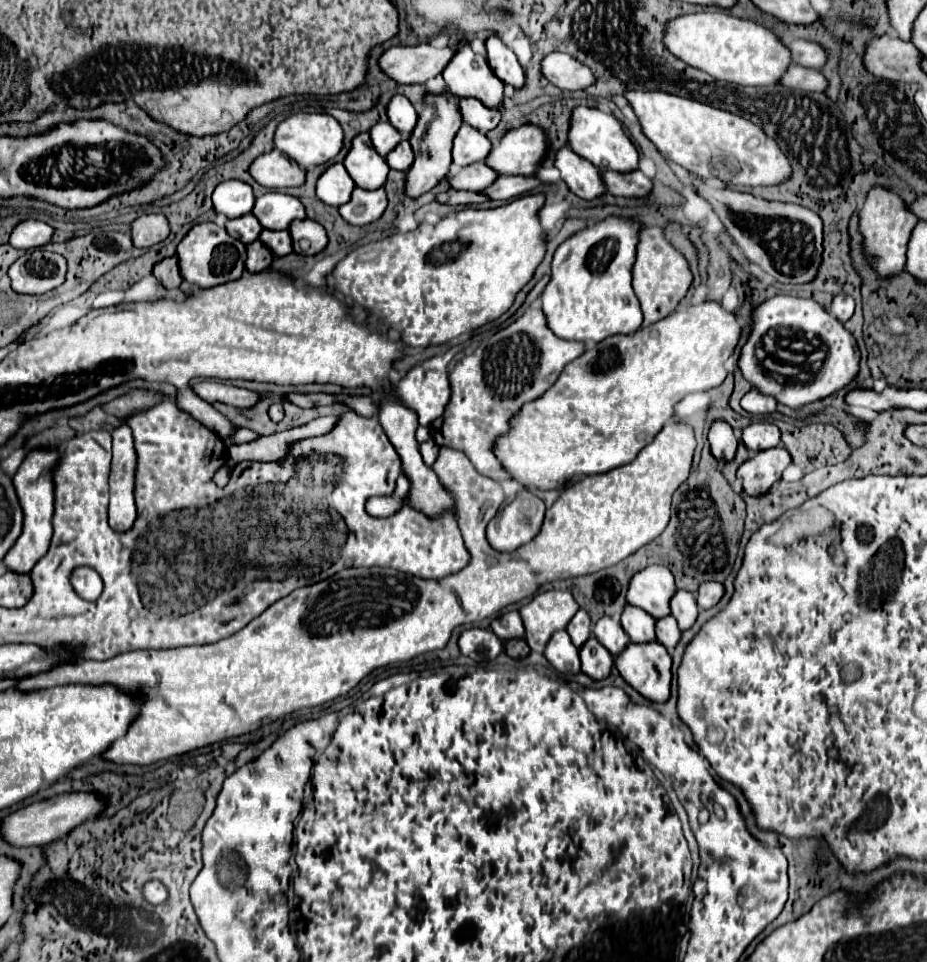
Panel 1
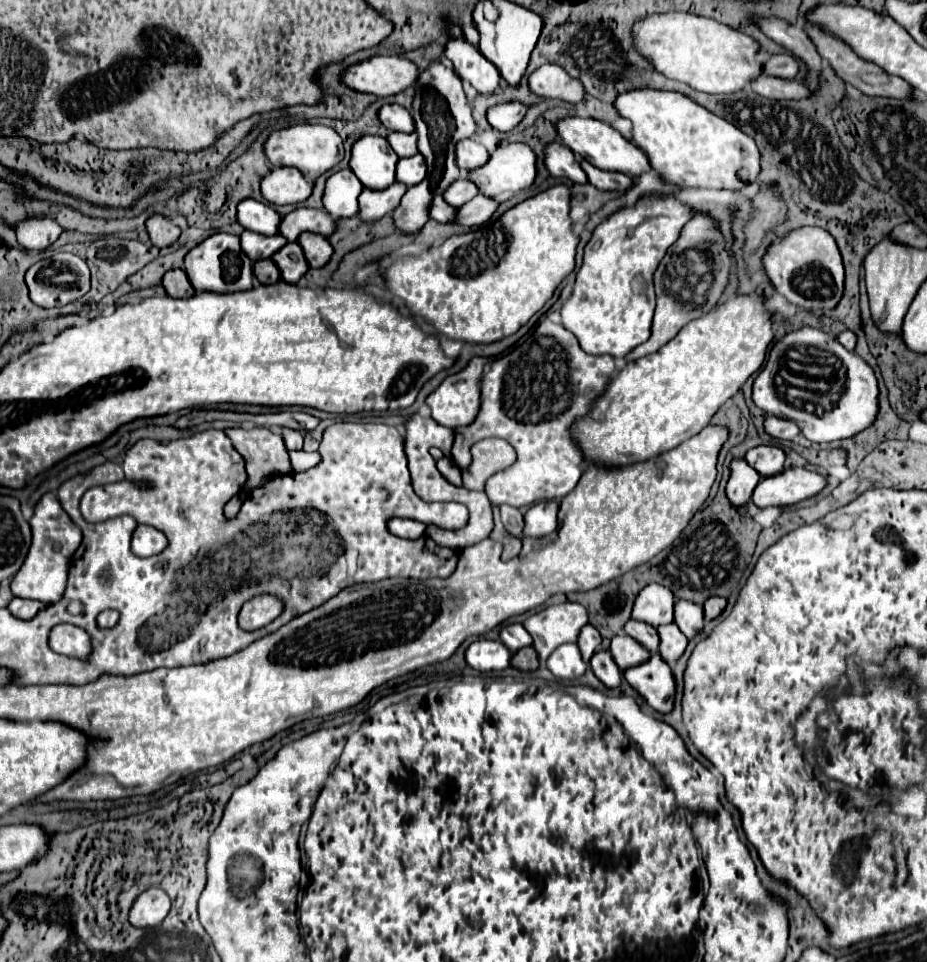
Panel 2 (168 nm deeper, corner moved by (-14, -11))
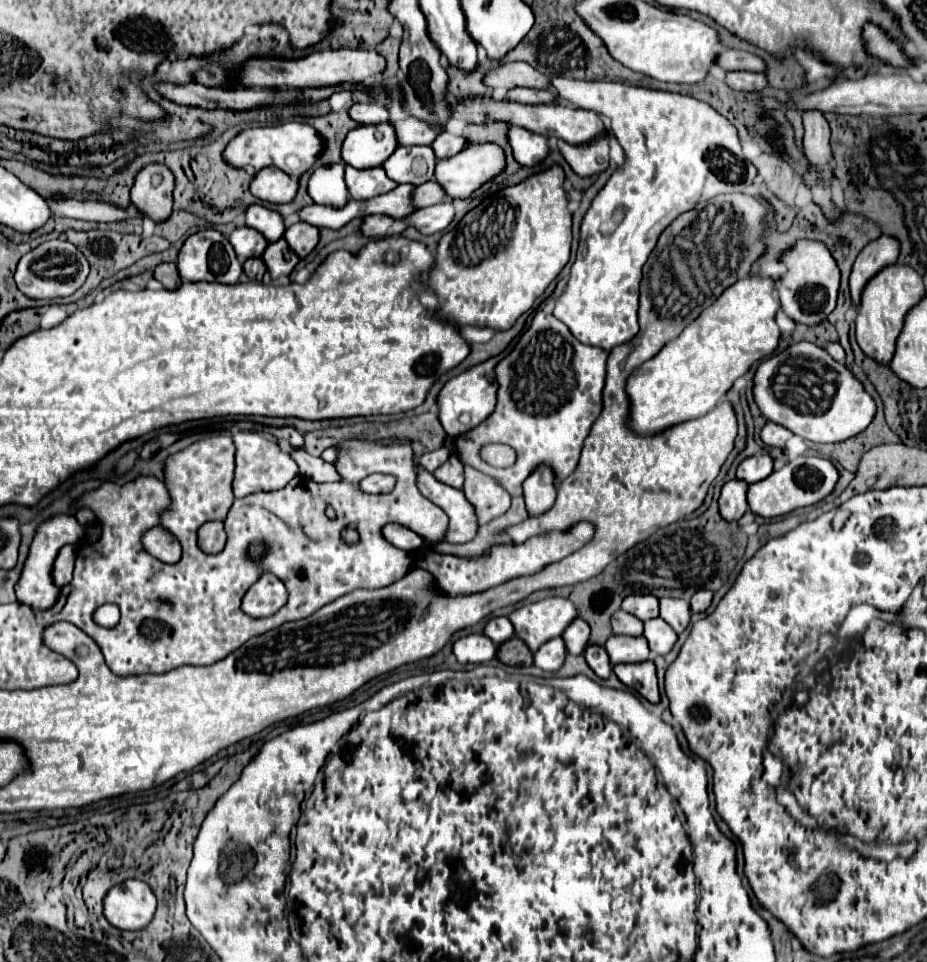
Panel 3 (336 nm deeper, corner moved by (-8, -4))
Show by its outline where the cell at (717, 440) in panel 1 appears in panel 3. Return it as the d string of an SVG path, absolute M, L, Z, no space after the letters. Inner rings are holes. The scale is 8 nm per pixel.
M741 479L727 481L719 495L721 515L727 521L739 521L747 509L747 483L741 483Z

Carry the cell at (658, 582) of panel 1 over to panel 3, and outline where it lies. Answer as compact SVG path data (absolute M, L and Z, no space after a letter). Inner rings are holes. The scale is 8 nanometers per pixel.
M629 595L621 607L641 621L659 617L659 599L655 595Z

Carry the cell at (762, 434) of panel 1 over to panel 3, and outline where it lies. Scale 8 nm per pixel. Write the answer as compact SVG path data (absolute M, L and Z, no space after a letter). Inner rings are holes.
M759 453L741 461L741 465L737 467L737 477L747 483L755 483L771 475L771 471L773 471L773 459L767 453Z

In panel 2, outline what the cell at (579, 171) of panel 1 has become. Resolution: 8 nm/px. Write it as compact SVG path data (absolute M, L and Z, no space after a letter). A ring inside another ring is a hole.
M553 140L545 146L543 154L545 154L545 166L551 176L567 178L577 184L587 184L587 176L583 174L583 170L579 170L579 162L573 156L573 152L567 150L567 146Z

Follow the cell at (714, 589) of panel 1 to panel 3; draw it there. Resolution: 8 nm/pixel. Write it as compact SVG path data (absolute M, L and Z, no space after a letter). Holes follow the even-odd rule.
M709 589L697 591L697 593L691 597L691 611L693 611L693 613L703 613L703 611L707 611L707 607L711 605L711 599L713 599L713 593L711 593Z

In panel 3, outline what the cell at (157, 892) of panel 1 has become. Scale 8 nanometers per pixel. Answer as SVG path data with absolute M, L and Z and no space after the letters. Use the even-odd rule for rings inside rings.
M127 879L105 897L105 917L117 929L143 929L151 923L157 897L141 879Z

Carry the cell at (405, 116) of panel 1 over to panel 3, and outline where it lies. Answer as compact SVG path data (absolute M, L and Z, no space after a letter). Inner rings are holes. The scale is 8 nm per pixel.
M355 103L349 109L349 115L351 115L351 119L355 119L357 123L363 123L363 125L377 125L377 123L391 121L389 111L385 107L379 107L377 103Z

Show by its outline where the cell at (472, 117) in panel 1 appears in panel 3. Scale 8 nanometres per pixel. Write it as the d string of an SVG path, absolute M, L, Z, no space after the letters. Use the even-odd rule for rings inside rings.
M513 89L507 91L505 99L515 103L525 103L525 105L539 105L539 103L553 103L555 93L541 91L541 89Z

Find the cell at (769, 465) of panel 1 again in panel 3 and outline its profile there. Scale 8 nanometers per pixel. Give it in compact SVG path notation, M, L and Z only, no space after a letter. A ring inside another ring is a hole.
M797 457L787 463L783 469L773 471L769 477L761 479L761 483L751 483L747 491L747 501L753 513L761 517L777 517L785 515L793 509L813 505L827 497L839 479L837 469L829 459L823 457Z

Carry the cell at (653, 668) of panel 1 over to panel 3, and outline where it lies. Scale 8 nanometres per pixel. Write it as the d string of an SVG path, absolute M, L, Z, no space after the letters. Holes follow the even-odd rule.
M653 661L621 663L621 665L615 665L613 671L615 671L615 675L619 677L621 683L625 683L627 687L641 693L649 703L661 701L659 685L657 685L657 671L655 671Z

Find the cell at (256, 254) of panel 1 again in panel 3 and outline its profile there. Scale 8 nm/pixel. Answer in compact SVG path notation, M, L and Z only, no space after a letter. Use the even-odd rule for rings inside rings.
M247 259L247 261L243 263L243 271L247 273L249 279L261 281L263 275L265 275L265 271L267 271L267 267L265 267L263 259Z

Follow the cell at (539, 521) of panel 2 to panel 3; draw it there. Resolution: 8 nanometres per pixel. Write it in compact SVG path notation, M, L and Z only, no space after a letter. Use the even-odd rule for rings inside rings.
M539 467L531 477L523 483L527 513L531 517L539 517L555 503L557 489L553 485L553 471L549 467Z

